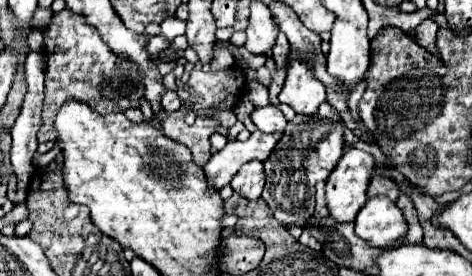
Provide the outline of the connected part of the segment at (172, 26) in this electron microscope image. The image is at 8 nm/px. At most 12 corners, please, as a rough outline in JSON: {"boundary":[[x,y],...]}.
{"boundary":[[176,16],[160,23],[160,35],[172,41],[186,32],[186,23]]}

